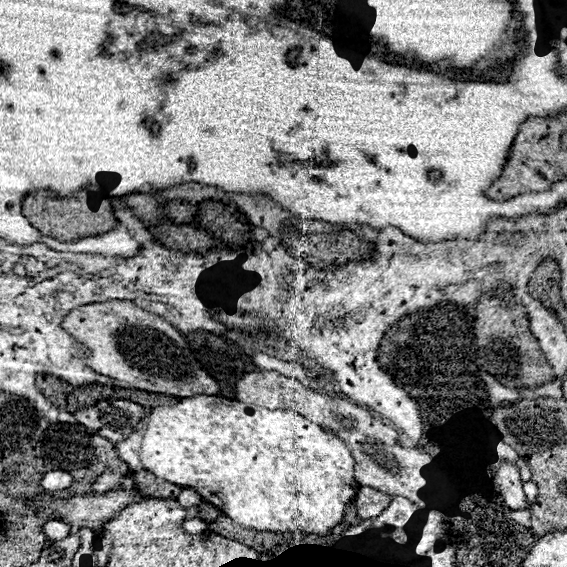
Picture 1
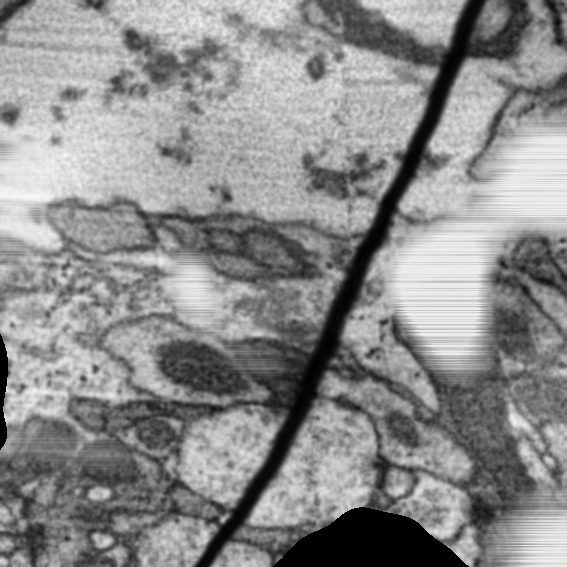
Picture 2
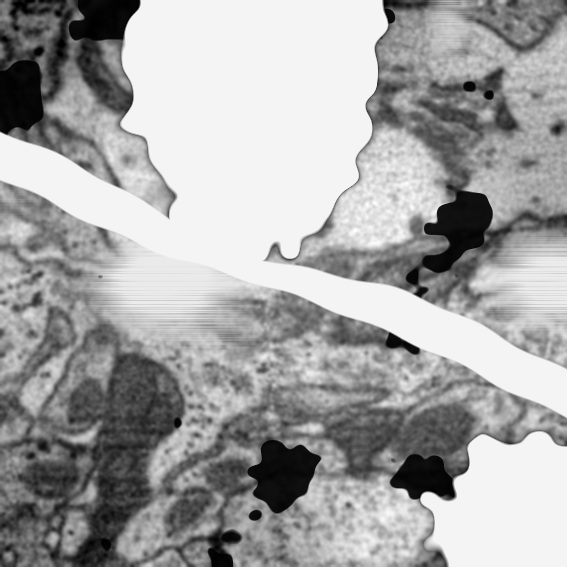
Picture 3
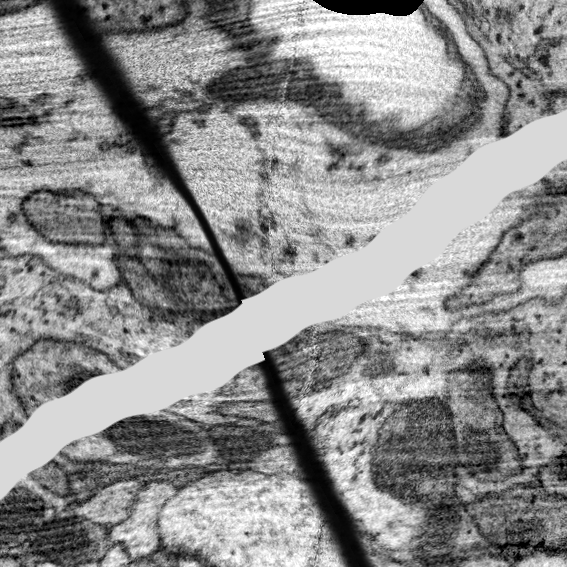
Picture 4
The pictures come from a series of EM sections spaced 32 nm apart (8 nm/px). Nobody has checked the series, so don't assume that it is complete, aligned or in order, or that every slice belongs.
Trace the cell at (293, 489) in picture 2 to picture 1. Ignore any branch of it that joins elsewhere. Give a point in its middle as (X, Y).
(262, 467)

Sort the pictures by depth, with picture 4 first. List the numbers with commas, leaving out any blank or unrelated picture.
4, 3, 1, 2

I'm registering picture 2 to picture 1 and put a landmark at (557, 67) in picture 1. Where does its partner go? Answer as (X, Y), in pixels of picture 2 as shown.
(551, 35)

